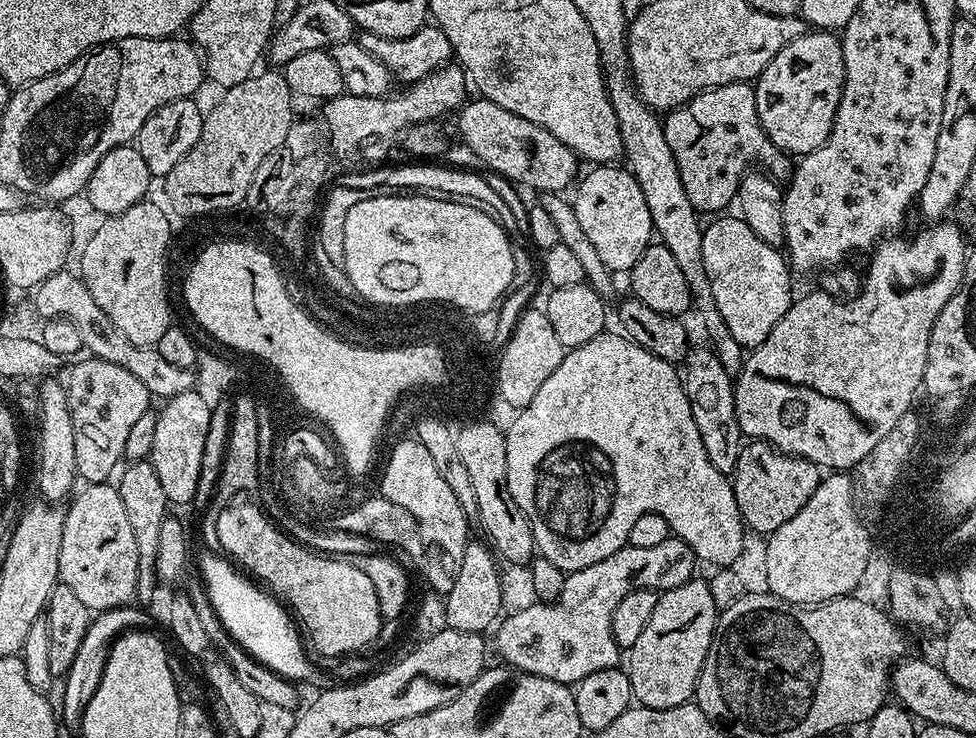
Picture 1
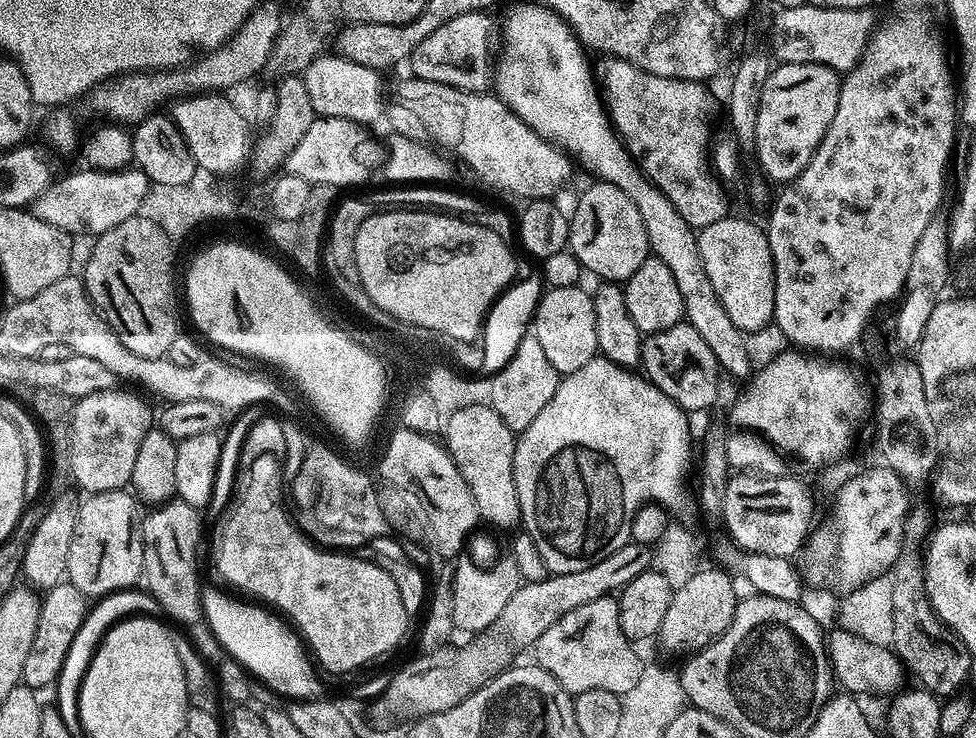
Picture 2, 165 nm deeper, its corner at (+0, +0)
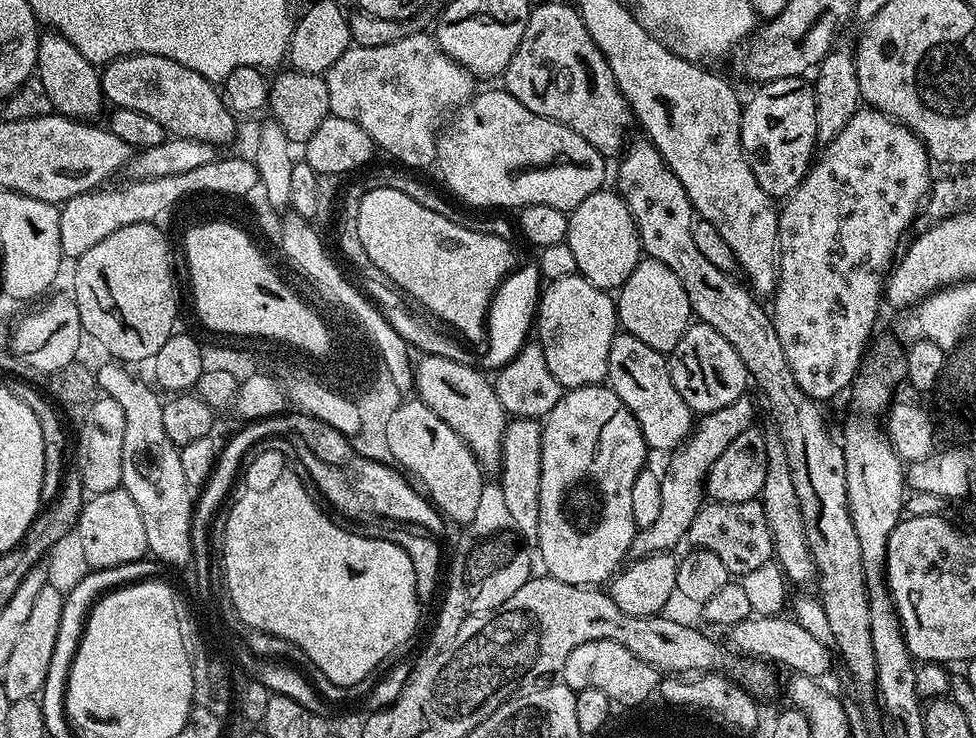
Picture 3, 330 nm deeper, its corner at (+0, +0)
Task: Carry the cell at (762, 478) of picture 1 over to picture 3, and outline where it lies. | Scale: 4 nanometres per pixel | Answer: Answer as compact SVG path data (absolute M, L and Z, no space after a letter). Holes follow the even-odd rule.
M759 499L729 504L705 503L694 522L690 524L686 540L687 543L692 543L689 545L693 549L718 554L718 558L722 558L730 574L758 570L758 566L769 563L774 556L770 526L766 522L766 510Z

